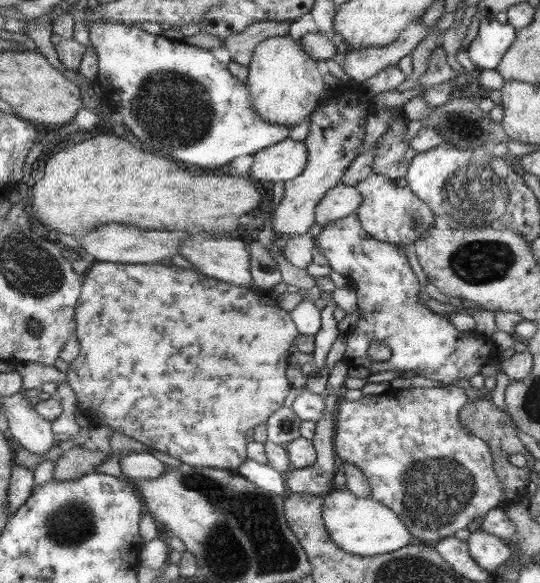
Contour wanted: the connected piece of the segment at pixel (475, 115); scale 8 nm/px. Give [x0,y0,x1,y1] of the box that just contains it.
[401,94,510,150]

